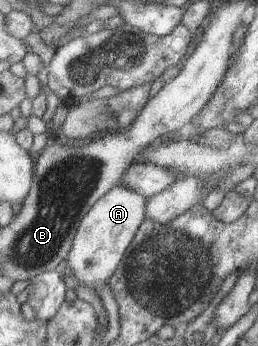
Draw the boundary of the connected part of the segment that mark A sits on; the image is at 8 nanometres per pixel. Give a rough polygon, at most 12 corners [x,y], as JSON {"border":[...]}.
{"border":[[120,184],[82,217],[66,255],[79,284],[106,284],[144,220]]}

